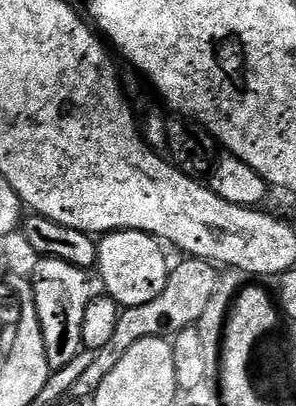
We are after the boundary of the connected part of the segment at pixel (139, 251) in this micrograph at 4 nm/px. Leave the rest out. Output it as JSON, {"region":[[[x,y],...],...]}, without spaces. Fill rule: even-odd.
{"region":[[[138,230],[110,232],[99,237],[96,245],[96,267],[100,280],[104,283],[103,291],[121,309],[130,306],[142,306],[158,298],[168,281],[170,263],[164,257],[165,245],[156,237]]]}

